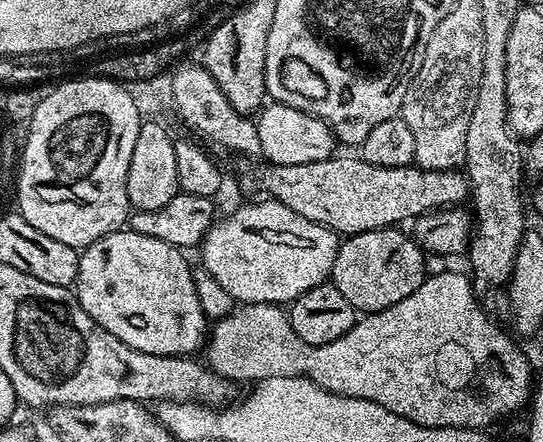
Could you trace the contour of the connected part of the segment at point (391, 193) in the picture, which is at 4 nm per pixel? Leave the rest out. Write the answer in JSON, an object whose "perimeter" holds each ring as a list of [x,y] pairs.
{"perimeter":[[[334,154],[327,157],[325,161],[293,166],[260,163],[253,164],[241,172],[241,184],[247,191],[261,192],[257,194],[278,200],[280,204],[287,206],[287,210],[295,210],[295,214],[303,214],[303,218],[324,228],[330,228],[342,237],[354,236],[376,228],[401,226],[404,225],[404,220],[416,221],[424,212],[464,205],[471,196],[469,177],[461,170],[440,172],[416,166],[375,166],[361,159],[357,154],[353,156]]]}

